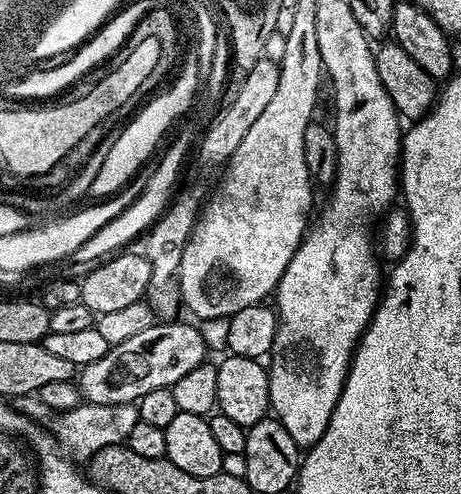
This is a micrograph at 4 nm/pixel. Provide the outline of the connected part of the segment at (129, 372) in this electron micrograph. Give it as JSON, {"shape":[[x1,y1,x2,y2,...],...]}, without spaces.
{"shape":[[161,320,156,324,143,329,143,332,136,333,135,336,123,340,123,344,115,344,109,347,107,356,102,356,95,360,95,364,87,364,80,367,79,385,81,388,81,397,86,403,95,405,127,405,129,403,140,402,147,392,152,390,168,390,187,372,199,368,207,360,205,354,205,338,192,326,194,323,181,322,182,320]]}

